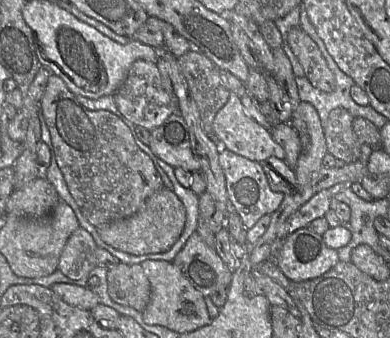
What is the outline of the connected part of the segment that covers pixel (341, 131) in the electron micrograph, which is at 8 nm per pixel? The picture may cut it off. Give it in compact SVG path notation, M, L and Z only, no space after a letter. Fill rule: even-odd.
M338 107L329 113L324 127L328 153L348 164L358 161L361 156L362 144L354 134L353 119L348 110Z

